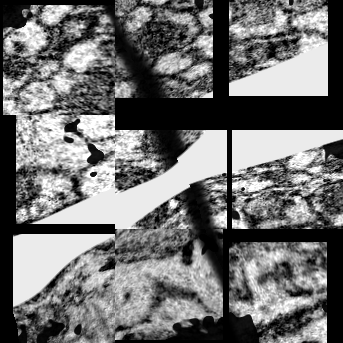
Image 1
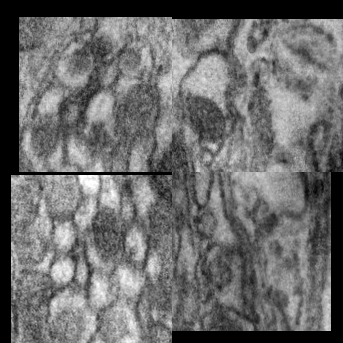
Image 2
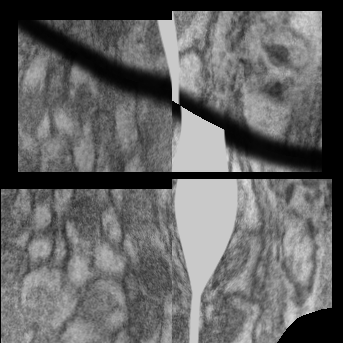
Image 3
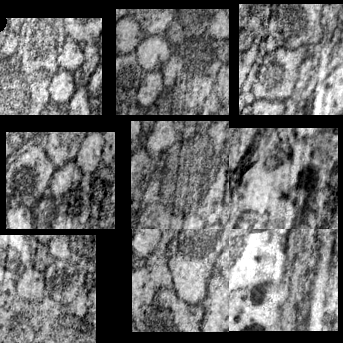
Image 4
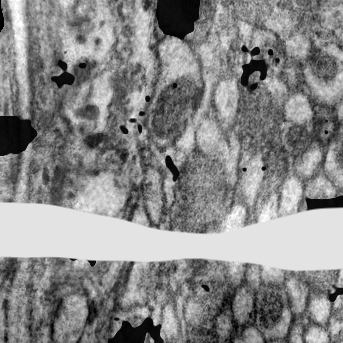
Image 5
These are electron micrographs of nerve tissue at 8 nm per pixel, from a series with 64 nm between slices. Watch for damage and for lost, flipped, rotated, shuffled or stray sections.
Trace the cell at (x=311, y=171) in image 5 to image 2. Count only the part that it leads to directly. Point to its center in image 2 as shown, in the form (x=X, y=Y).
(x=77, y=154)

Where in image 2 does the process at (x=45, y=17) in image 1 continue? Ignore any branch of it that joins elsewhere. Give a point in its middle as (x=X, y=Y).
(x=49, y=105)

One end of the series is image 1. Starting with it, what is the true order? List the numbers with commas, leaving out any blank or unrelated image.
1, 2, 3, 4, 5

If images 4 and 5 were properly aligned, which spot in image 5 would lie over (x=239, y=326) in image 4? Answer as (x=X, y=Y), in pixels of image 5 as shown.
(x=94, y=33)

